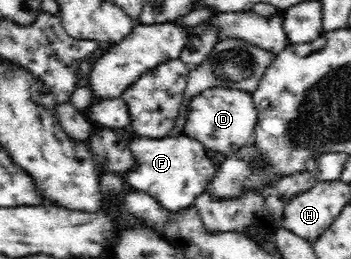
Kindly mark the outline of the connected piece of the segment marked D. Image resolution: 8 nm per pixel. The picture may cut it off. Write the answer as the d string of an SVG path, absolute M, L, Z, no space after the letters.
M215 87L196 95L189 105L189 119L184 135L200 141L207 150L218 151L225 156L234 156L241 147L254 141L259 112L252 95L237 87Z

